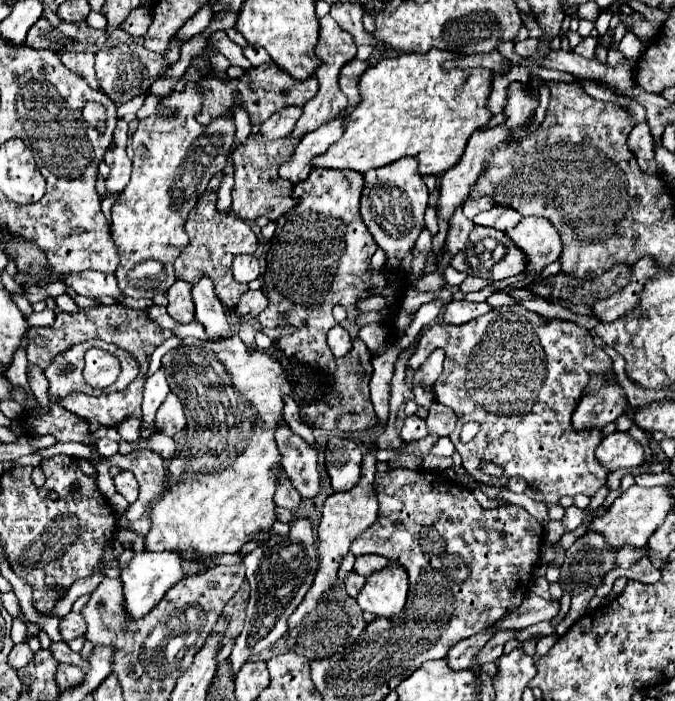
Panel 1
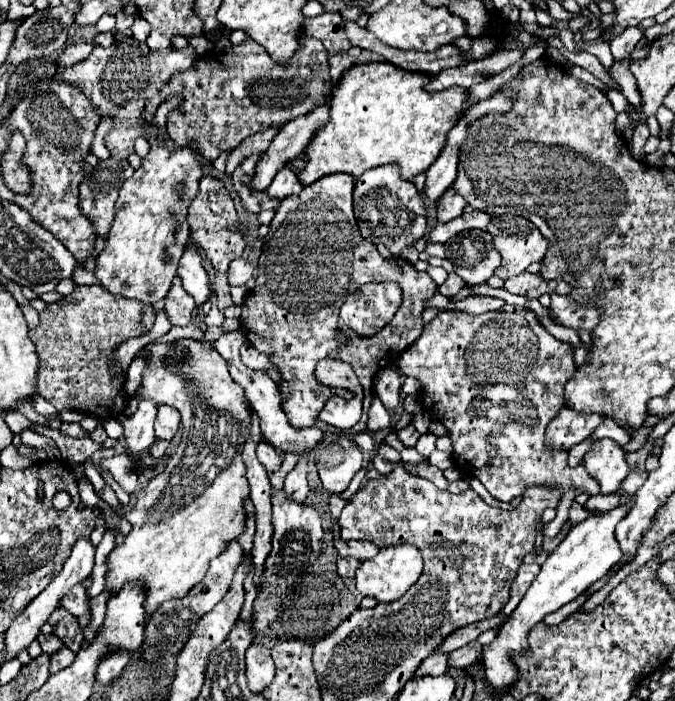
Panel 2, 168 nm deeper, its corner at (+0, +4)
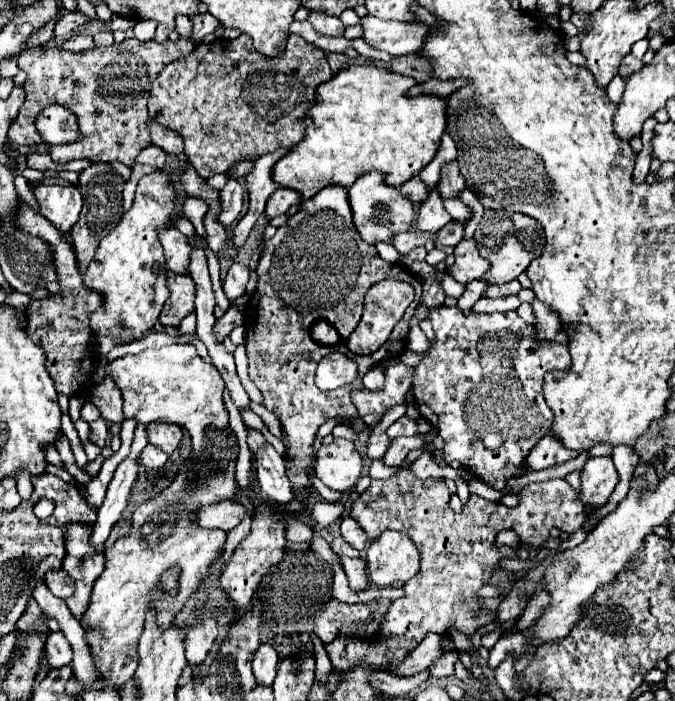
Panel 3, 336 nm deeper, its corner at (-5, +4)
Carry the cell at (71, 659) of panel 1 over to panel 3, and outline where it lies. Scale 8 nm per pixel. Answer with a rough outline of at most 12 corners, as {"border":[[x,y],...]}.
{"border":[[30,598],[26,614],[18,620],[22,632],[42,630],[42,610]]}

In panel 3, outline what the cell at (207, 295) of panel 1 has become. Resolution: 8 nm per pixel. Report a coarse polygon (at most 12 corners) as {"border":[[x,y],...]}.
{"border":[[172,226],[158,238],[166,268],[186,274],[192,252],[188,238]]}

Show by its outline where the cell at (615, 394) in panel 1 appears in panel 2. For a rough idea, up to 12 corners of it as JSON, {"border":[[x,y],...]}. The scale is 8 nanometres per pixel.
{"border":[[567,406],[549,422],[545,444],[569,450],[589,438],[601,414]]}

